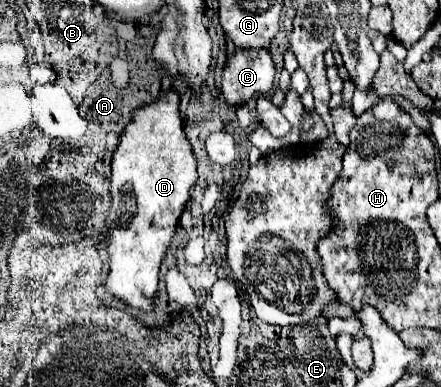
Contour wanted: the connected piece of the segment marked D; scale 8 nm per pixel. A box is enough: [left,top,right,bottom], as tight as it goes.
[106,90,198,310]

